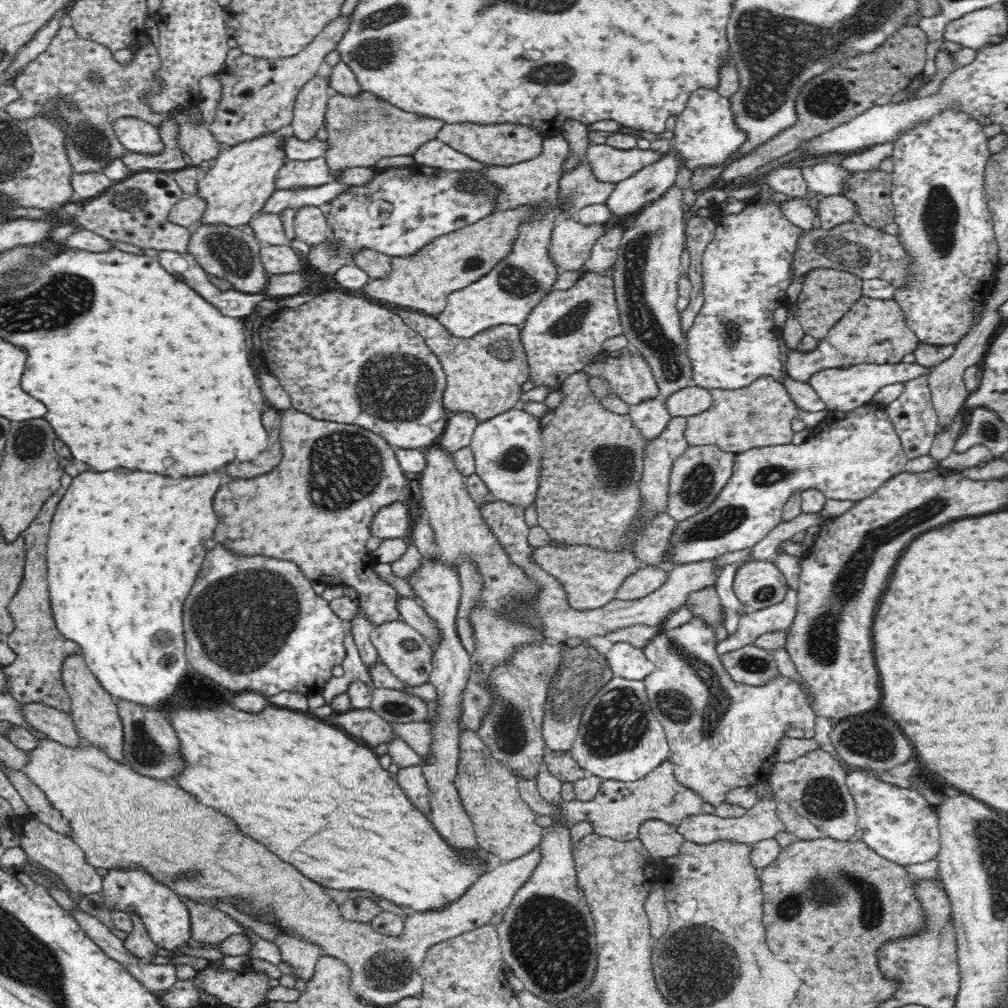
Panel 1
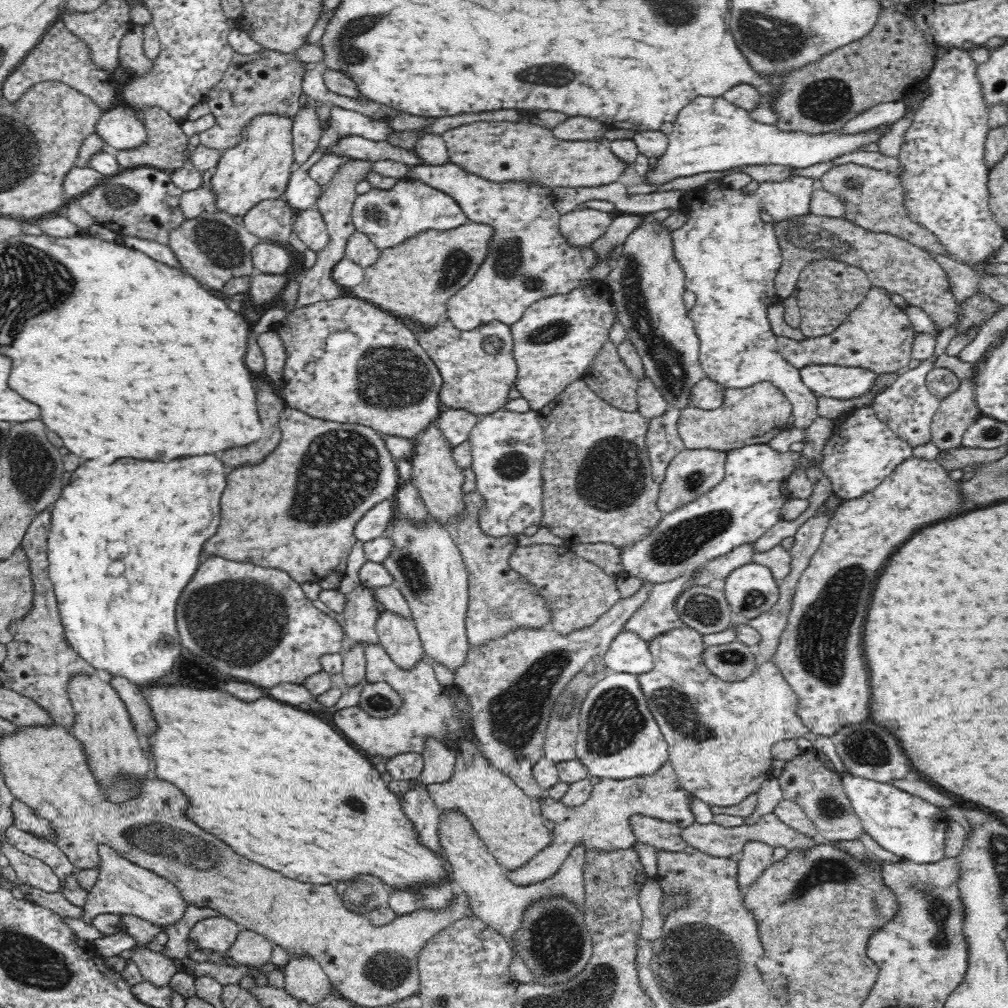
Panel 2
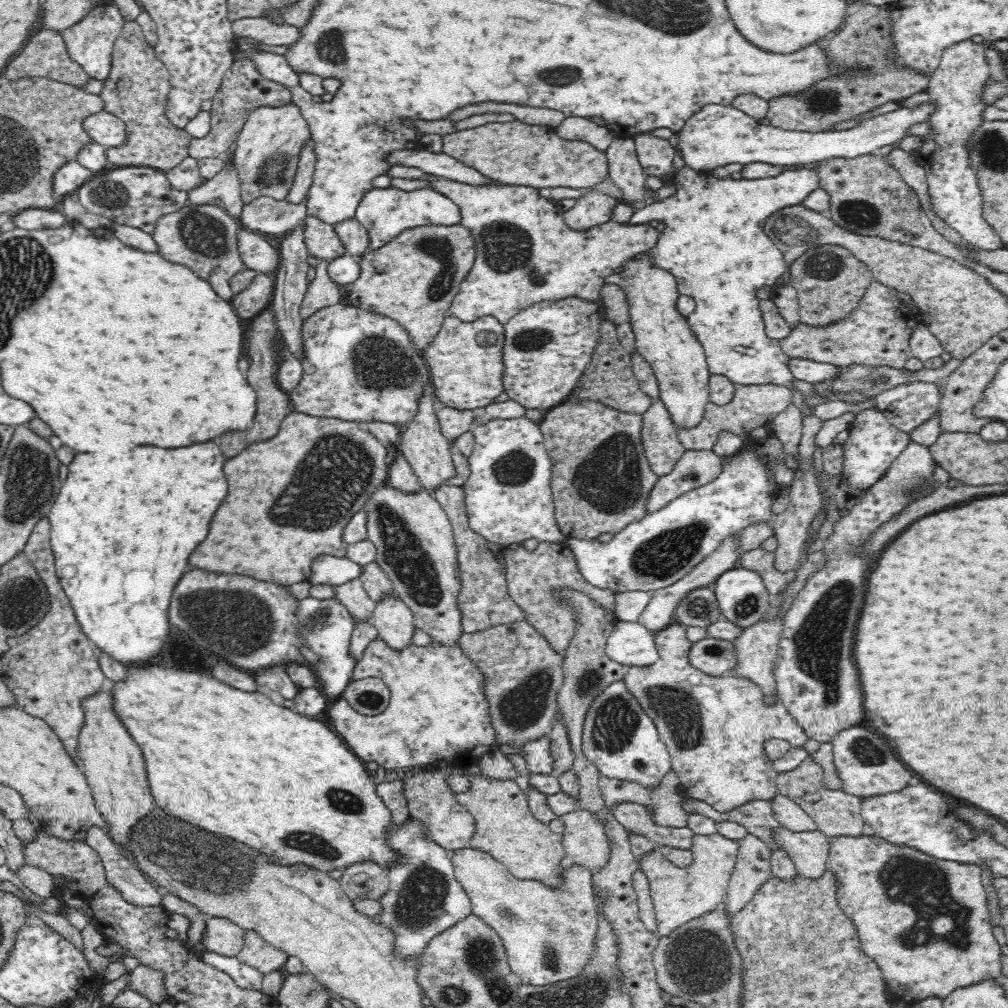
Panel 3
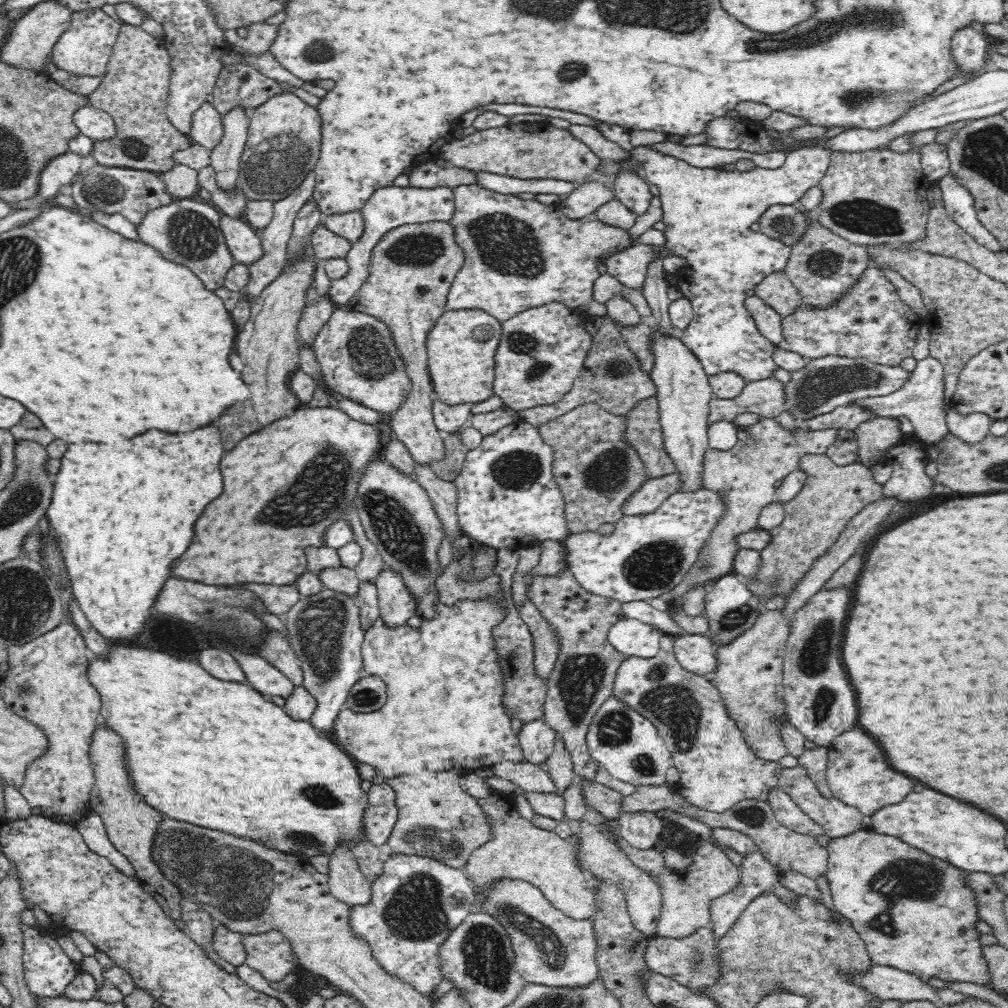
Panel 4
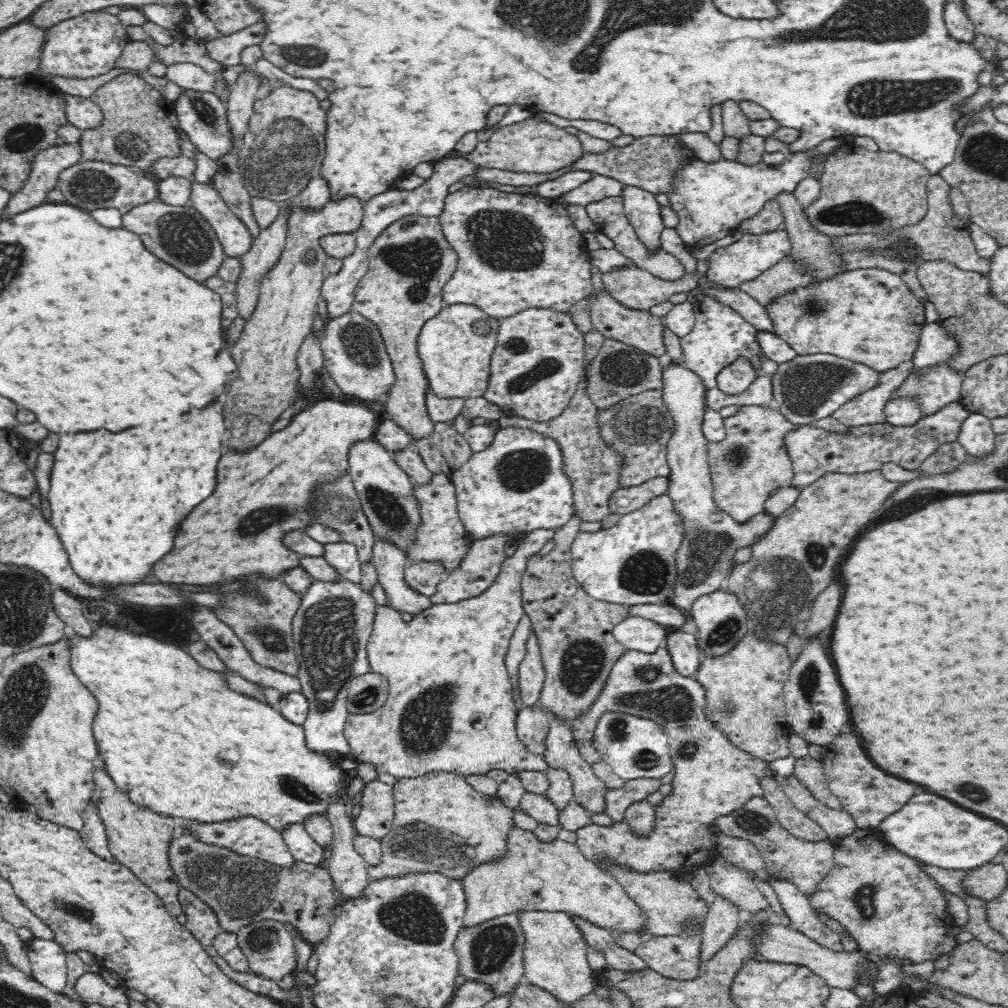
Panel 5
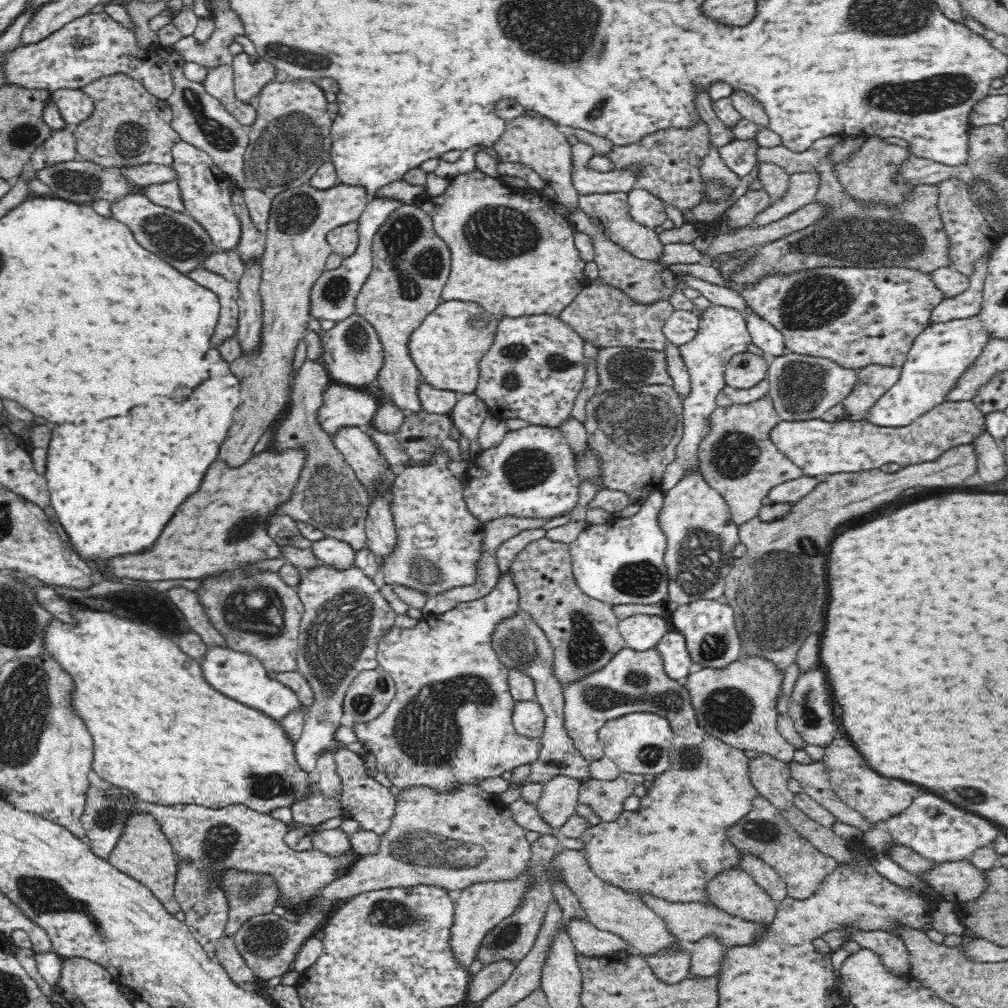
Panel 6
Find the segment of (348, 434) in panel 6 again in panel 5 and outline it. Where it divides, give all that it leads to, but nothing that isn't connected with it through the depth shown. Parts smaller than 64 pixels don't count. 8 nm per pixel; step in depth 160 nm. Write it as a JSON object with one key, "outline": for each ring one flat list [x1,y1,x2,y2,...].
{"outline":[[377,439,356,440,348,448,349,475,358,492,364,515,368,517,375,536,392,541,406,550,416,541,416,528,420,524,419,505,413,494,413,482]]}

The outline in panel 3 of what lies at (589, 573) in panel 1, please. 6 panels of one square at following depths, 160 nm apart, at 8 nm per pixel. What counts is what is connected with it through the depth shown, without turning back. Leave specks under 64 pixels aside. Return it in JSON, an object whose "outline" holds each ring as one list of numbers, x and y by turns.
{"outline":[[540,542,540,546,534,552,527,552,522,544,510,545,506,548,504,563,509,595,524,611,525,622,542,634,550,643,550,647,558,653,566,650,568,642,574,636,577,613,572,607,566,607,554,599,554,595,552,595,554,588,579,590,593,598,606,610,615,610,615,594,611,590,596,588,588,583,582,577,582,573,578,571,574,554,568,547,562,548,560,544]]}

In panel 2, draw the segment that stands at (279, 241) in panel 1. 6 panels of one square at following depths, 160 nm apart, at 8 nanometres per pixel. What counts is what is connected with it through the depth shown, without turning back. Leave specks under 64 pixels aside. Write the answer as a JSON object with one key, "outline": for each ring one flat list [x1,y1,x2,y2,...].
{"outline":[[284,198,263,200,244,214,242,224,250,233,265,241,287,242,297,214,298,210,294,210]]}

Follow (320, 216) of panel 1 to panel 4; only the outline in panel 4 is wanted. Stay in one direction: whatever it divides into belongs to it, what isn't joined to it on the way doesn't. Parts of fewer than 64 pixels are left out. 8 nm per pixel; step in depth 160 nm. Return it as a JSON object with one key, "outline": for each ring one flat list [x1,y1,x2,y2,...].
{"outline":[[318,225,310,236,310,245,314,257,323,262,325,259,345,259,352,243,326,229,324,225]]}

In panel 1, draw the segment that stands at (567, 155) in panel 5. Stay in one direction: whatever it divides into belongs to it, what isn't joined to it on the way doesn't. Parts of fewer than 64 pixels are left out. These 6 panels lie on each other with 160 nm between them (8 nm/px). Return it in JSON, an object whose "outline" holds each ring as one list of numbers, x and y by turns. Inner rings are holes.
{"outline":[[476,122,445,123,438,132,437,140,450,145,458,152,462,152,468,157,486,163,486,166,502,166,518,164,527,160,532,160,540,156,544,139,543,134,533,126,524,124,477,124],[591,144,582,154,580,162,576,164,590,165,592,175,600,182,617,183,626,180,644,166,656,162,661,158,658,152,652,150,618,150,608,144]]}

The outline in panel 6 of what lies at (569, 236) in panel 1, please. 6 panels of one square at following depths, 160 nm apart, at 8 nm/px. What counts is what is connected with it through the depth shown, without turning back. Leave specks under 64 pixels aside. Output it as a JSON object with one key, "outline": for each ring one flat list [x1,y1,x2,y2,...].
{"outline":[[578,142,571,147,570,164,572,165,572,184,579,194,596,194,608,192,627,192,637,188,639,181,639,164,630,164,626,168,598,172,589,166,589,160,594,156,594,150,584,142]]}

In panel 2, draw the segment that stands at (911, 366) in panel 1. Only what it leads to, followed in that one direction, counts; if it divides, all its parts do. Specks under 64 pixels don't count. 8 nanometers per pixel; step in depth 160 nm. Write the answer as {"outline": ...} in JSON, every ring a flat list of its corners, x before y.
{"outline":[[808,364,799,369,802,382,817,394,832,398,856,398,874,386,878,374,860,367]]}

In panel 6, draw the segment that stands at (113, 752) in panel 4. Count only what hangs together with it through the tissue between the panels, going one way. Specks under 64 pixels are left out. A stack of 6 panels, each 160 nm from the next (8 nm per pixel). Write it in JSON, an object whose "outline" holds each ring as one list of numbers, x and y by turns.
{"outline":[[148,813,130,815,119,843,111,850,108,861,120,872,124,872,148,887,169,913,174,915,181,910,180,903,174,894,174,880,178,870,174,849,168,837,160,831,154,816]]}

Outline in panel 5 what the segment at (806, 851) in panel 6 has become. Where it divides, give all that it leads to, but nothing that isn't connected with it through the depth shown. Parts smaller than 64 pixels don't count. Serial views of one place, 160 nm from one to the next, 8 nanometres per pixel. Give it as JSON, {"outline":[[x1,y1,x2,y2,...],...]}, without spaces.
{"outline":[[763,796,751,798,742,808,736,809,728,816,719,816,714,823,724,835,750,841,760,851,765,860,765,868,772,878,791,882,806,896,810,897,816,892,819,882,835,865,833,854,836,850,830,839,813,843,796,838,780,824,780,821,775,817,772,805]]}

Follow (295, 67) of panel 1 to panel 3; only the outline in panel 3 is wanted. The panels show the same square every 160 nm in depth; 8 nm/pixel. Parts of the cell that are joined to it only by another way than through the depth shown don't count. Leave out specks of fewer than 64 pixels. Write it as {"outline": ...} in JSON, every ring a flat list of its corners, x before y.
{"outline":[[238,60,224,74,222,84,212,99,210,134,202,139,192,138,188,146,188,155,197,161,218,158,226,154,234,145,239,133,248,120,250,112,260,106,280,107,293,102,292,95,284,85,264,79,250,60]]}

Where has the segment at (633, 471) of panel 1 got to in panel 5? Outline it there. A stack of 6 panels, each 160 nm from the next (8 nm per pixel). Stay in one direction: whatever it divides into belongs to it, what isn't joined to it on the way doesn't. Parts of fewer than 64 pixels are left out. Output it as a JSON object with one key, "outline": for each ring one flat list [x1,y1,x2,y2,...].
{"outline":[[581,386,571,398,570,404,560,413,560,416,552,420,536,422,506,414,503,414,498,420,502,429,527,428,556,440,564,455,565,473,572,481,575,514,582,521,590,523,600,523,607,515,611,514,609,499,616,490,621,488,618,476,620,476,622,457,602,441,602,436,598,433,598,425,596,425,596,412,598,412,598,407,591,401,584,387]]}

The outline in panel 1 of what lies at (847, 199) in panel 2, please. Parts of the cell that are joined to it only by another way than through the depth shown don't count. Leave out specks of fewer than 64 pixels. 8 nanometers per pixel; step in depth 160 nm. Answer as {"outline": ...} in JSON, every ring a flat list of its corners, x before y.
{"outline":[[874,168,874,170,866,170,864,172,848,171,848,176,842,180,842,189,844,189,844,195,848,197,848,200,851,200,852,203,856,205,856,213,858,213,855,219,856,222,882,230,884,230,888,224,895,223,895,210,893,209,892,200,892,177,890,172,886,172,880,168]]}

